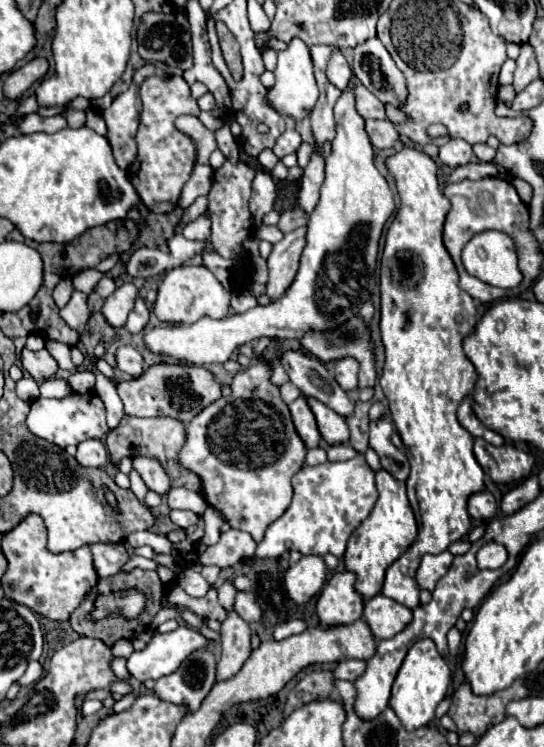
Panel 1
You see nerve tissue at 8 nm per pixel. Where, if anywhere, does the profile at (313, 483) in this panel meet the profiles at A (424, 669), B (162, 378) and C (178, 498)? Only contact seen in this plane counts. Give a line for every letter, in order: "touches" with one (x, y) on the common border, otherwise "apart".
A: apart
B: apart
C: apart

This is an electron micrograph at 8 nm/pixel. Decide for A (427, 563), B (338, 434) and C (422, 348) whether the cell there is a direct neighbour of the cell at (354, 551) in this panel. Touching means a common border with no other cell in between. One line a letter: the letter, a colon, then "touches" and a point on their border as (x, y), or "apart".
A: apart
B: apart
C: touches (409, 543)

